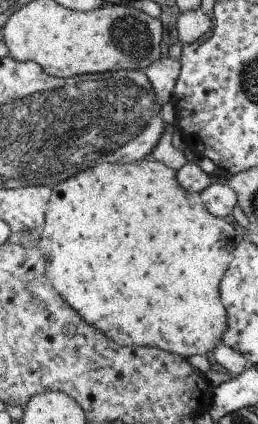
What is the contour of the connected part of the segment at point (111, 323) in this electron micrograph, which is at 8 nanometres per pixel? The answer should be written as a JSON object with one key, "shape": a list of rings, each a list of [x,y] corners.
{"shape":[[[144,158],[129,165],[119,165],[119,163],[100,163],[93,167],[87,167],[79,171],[77,175],[56,183],[51,187],[49,201],[47,201],[44,222],[39,232],[41,242],[37,245],[38,250],[44,255],[44,270],[47,281],[59,293],[61,299],[67,303],[75,313],[85,321],[95,327],[95,331],[103,333],[107,339],[113,343],[125,345],[127,347],[157,347],[161,351],[175,353],[183,359],[191,355],[205,355],[211,353],[221,342],[221,335],[225,331],[226,311],[218,296],[219,279],[227,271],[229,261],[231,261],[233,250],[235,249],[235,229],[232,224],[224,221],[223,218],[215,217],[207,211],[205,205],[201,203],[198,193],[185,191],[181,185],[175,181],[175,172],[172,168],[167,169],[163,162],[151,158]]]}

